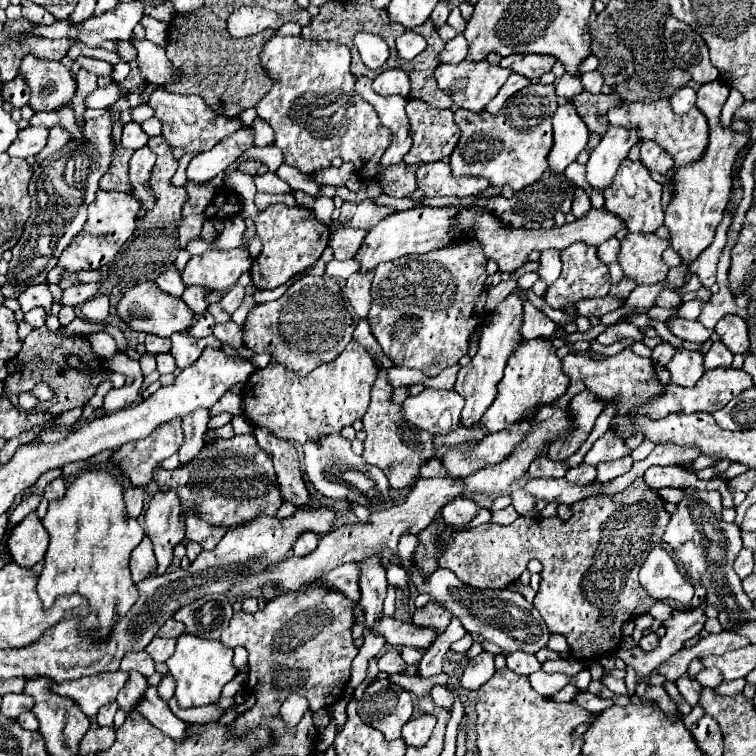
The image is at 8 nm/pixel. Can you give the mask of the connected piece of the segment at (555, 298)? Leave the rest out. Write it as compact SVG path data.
M576 242L572 246L568 246L566 250L562 250L560 256L562 256L562 274L546 290L546 298L544 298L550 308L568 308L570 304L574 304L580 298L598 298L598 296L608 294L608 290L612 286L610 272L608 272L608 266L598 258L596 246Z

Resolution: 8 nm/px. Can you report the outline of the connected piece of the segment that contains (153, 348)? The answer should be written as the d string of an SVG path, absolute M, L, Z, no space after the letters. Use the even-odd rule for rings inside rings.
M148 334L146 336L146 342L144 342L146 350L150 354L160 354L160 352L170 352L170 338L160 338L160 336L154 336L154 334Z

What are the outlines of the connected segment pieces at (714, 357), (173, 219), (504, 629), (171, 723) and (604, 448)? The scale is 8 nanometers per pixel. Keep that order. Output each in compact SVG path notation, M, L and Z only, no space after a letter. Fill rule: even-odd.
M714 342L712 348L704 355L705 370L731 366L733 362L733 354L722 344L722 342Z
M160 136L150 138L147 145L158 154L158 160L148 180L154 192L154 206L152 208L142 206L140 208L142 218L154 226L170 226L180 220L182 206L186 202L186 190L170 184L170 178L178 170L178 160L174 160L170 146Z
M404 532L398 540L398 548L396 548L396 556L400 560L400 566L406 570L408 578L412 580L412 584L416 586L416 590L420 594L428 594L438 606L442 606L444 610L448 610L454 618L458 618L462 622L462 626L466 628L466 632L470 634L480 634L486 640L498 644L504 652L504 656L522 650L522 652L530 652L536 654L540 648L546 646L550 632L540 616L540 612L526 602L526 598L520 592L512 592L508 588L504 590L476 590L472 586L466 586L464 582L460 582L456 578L454 572L446 570L446 568L436 568L428 578L422 576L420 566L414 562L414 556L418 552L418 534L412 532Z
M148 686L146 690L146 702L142 700L142 712L144 718L148 718L158 730L162 730L166 736L170 736L176 742L186 740L186 722L182 722L180 718L176 718L168 704L158 696L154 686Z
M602 434L594 446L590 448L590 452L584 456L584 464L590 464L590 466L596 466L600 462L610 462L610 460L618 460L622 456L628 454L628 448L624 444L624 440L614 440L614 436L608 434Z

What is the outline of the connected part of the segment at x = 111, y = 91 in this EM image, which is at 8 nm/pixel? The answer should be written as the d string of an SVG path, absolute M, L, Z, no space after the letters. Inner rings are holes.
M112 82L106 88L98 88L96 92L92 92L86 100L86 108L108 108L118 98L122 98L120 86L118 86L118 82Z

